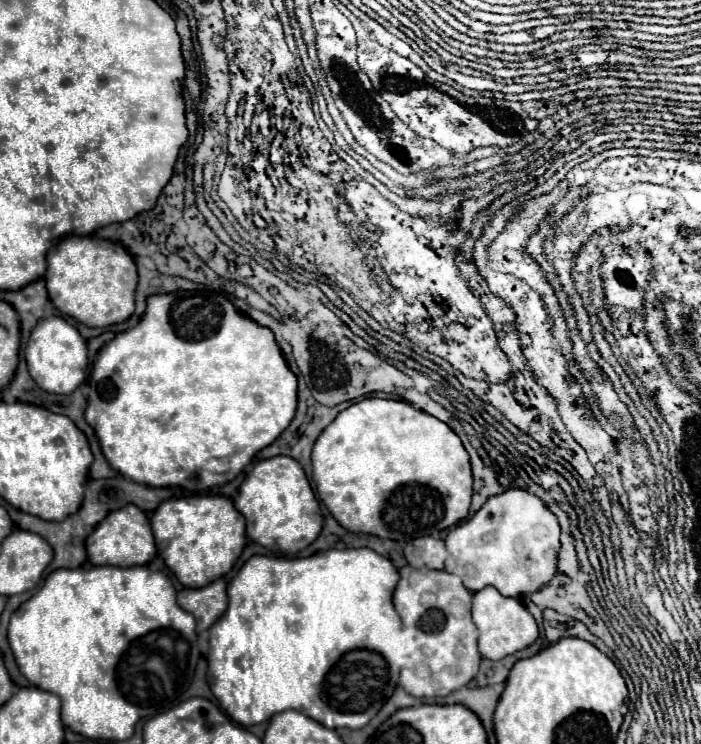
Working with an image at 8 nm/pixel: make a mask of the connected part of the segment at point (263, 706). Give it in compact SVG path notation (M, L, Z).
M352 548L352 550L328 550L328 552L320 552L308 558L298 558L298 560L286 560L286 558L276 558L276 556L252 556L236 574L236 578L228 584L228 608L224 612L224 616L220 616L220 620L216 624L212 624L210 628L210 652L208 652L208 682L212 688L212 694L216 696L216 700L220 707L240 726L252 726L252 724L260 724L266 722L270 716L282 712L282 710L298 710L304 712L306 716L314 718L316 722L324 724L326 728L338 728L338 726L348 726L348 720L338 720L338 712L332 712L332 708L328 708L322 700L320 700L320 686L324 682L324 676L328 674L328 670L332 668L332 664L336 660L340 660L342 654L356 650L356 648L366 648L366 650L374 650L380 652L388 666L390 666L390 676L398 676L400 672L400 662L406 658L404 652L404 642L402 642L402 620L398 616L398 612L394 610L392 604L392 592L396 590L396 584L400 580L398 570L394 568L394 564L380 556L378 552L370 550L370 548Z

